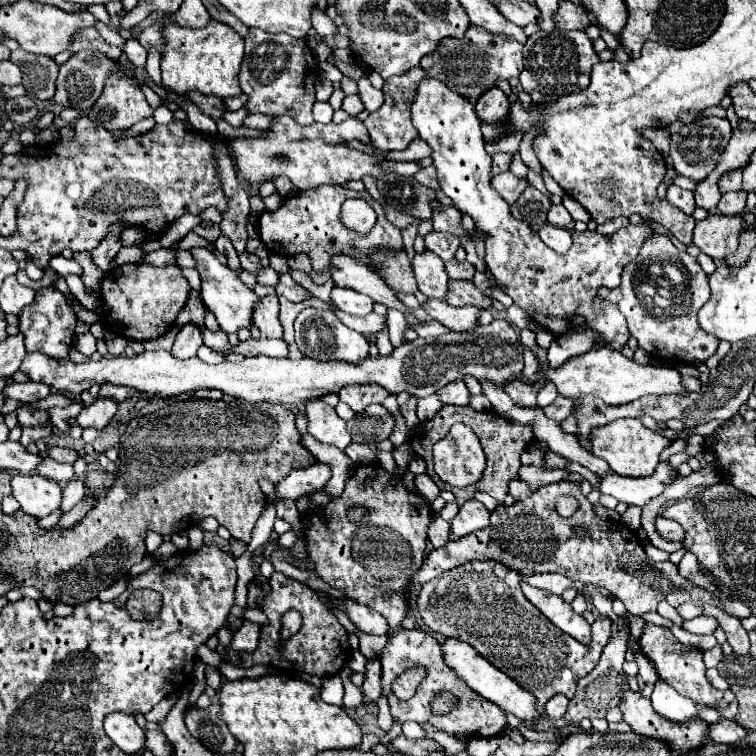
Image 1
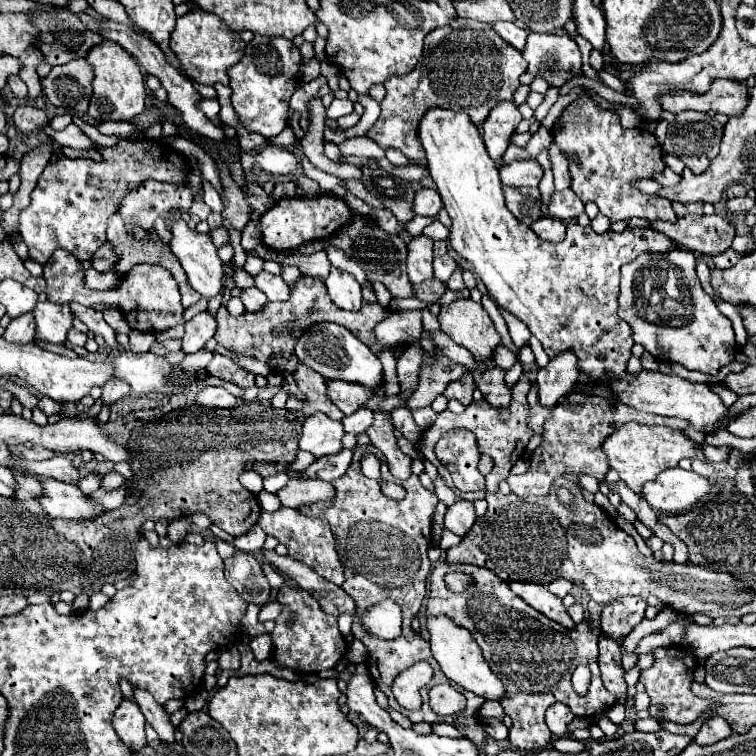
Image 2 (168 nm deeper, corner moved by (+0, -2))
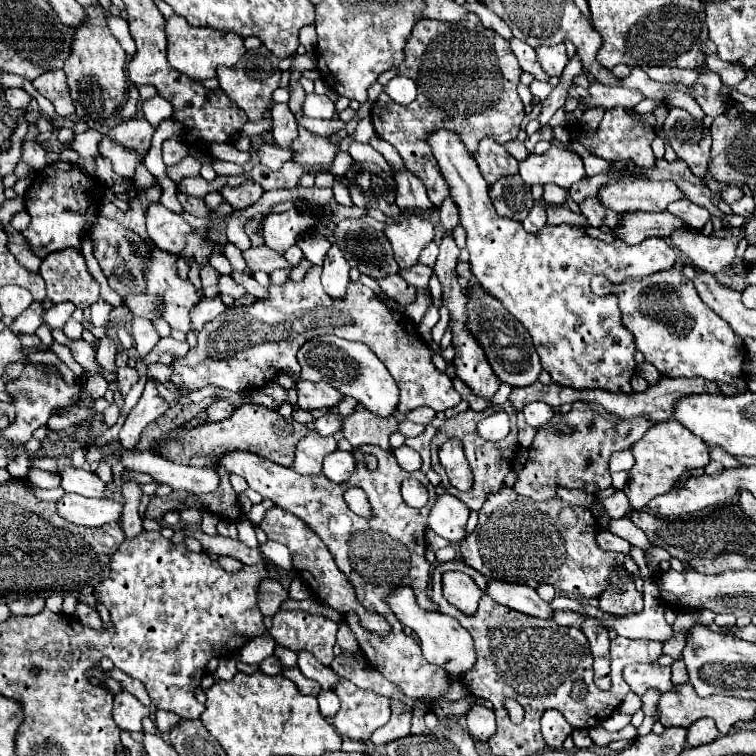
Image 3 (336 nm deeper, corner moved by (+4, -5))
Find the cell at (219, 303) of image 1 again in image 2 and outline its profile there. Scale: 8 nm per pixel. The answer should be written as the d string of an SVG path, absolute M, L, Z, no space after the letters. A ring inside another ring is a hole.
M181 218L167 220L167 226L171 230L171 242L169 242L169 246L171 246L173 254L179 258L179 262L181 262L181 266L183 266L187 278L189 278L189 284L199 294L203 294L207 298L217 296L219 290L221 290L221 282L223 282L223 262L217 256L217 248L213 244L211 236L209 234L201 234L197 230L191 230L187 226L187 222L181 220Z

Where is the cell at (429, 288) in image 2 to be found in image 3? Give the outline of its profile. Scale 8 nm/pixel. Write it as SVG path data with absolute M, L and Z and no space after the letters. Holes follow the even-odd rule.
M399 273L397 275L387 275L385 279L379 279L377 283L379 283L379 287L383 287L383 291L393 301L397 301L403 307L407 307L407 303L411 303L411 299L415 299L415 289L417 287L411 287L411 283L407 283Z

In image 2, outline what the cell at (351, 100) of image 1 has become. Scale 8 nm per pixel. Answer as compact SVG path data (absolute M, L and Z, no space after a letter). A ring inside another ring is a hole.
M335 98L335 100L329 104L329 108L327 108L327 118L335 118L335 120L337 120L337 118L349 114L349 112L353 112L353 104L349 102L349 98L343 98L343 100Z

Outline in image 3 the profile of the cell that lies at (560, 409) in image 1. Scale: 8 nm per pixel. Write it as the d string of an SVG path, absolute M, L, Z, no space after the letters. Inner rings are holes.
M521 411L517 413L517 425L519 425L519 443L523 447L531 447L533 437L535 437L535 429L531 429L531 427L525 425L525 419L523 419L523 413Z

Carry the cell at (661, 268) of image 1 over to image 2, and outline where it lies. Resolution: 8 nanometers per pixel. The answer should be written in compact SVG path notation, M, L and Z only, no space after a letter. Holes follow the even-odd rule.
M673 248L673 252L667 252L667 256L643 254L639 256L639 260L633 260L631 264L625 264L621 268L619 316L631 326L633 340L641 344L649 354L663 362L681 364L687 370L699 370L713 376L723 366L731 364L735 360L733 354L739 350L731 320L717 310L715 302L701 288L695 274L695 254L685 248Z

